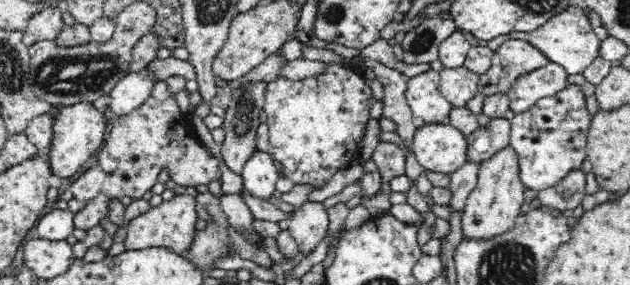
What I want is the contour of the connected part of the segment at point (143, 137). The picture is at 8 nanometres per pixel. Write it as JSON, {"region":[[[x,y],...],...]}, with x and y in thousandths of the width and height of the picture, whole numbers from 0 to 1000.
{"region":[[[263,281],[249,284],[238,305],[235,347],[219,382],[179,425],[154,554],[156,582],[167,611],[163,656],[133,733],[121,747],[121,804],[141,807],[159,786],[171,761],[181,702],[192,691],[205,691],[208,705],[222,698],[251,639],[259,593],[267,593],[270,628],[284,653],[330,653],[343,632],[352,642],[349,558],[311,474],[305,400],[286,386],[278,330],[267,316]]]}

